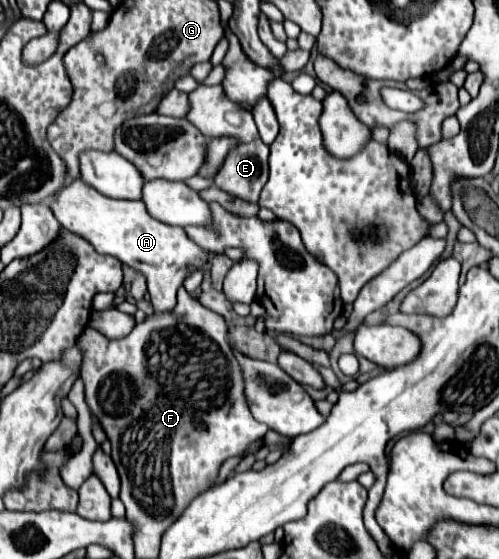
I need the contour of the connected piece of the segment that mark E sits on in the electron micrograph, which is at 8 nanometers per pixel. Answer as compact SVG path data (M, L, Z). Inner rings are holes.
M255 139L251 143L239 143L239 145L235 145L235 149L229 151L229 155L225 157L225 161L219 167L213 181L219 189L229 191L231 195L241 195L241 199L257 201L263 185L267 183L267 175L269 175L267 157L269 157L269 147L261 139Z

